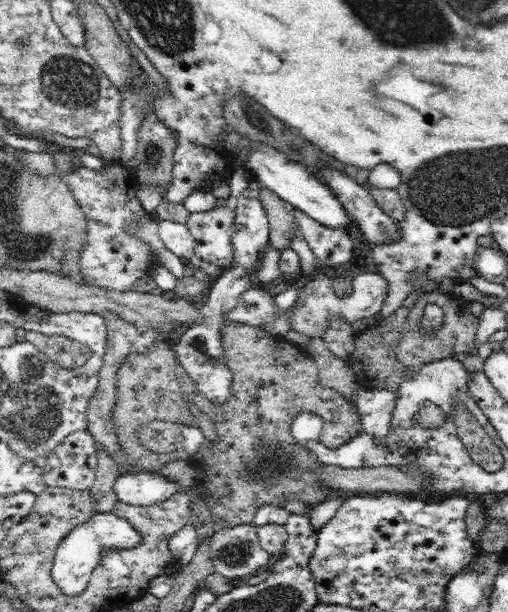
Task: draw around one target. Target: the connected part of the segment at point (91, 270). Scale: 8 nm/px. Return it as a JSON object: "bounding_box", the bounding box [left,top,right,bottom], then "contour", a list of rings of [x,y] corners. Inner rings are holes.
{"bounding_box":[19,151,152,291],"contour":[[[19,151],[19,159],[33,173],[46,177],[53,173],[61,173],[67,185],[71,187],[74,198],[80,204],[87,219],[87,244],[79,252],[79,269],[82,280],[104,289],[131,291],[139,278],[148,274],[152,265],[152,248],[141,242],[136,236],[126,232],[129,221],[136,223],[150,214],[141,207],[136,190],[139,182],[132,169],[127,170],[117,162],[108,164],[101,170],[79,168],[75,172],[57,170],[54,155],[49,152]]]}

